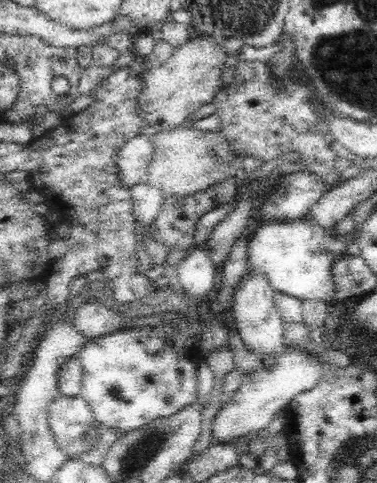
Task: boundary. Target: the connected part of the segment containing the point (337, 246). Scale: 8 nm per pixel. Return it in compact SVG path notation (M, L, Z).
M305 217L290 221L262 222L248 237L247 273L259 271L267 277L271 289L301 301L328 302L335 297L336 285L331 275L333 263L347 252L349 238L335 228L309 223Z

